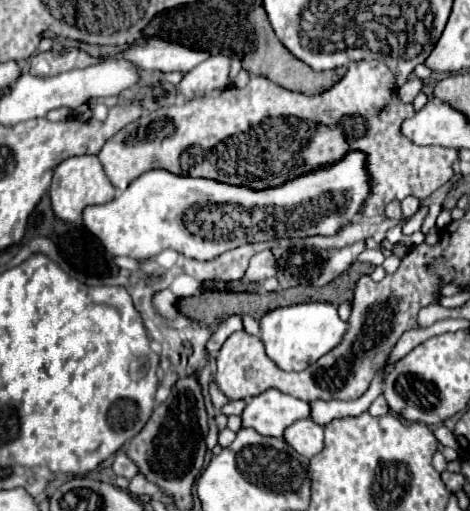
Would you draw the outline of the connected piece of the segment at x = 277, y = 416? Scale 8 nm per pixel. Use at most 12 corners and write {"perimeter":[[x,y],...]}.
{"perimeter":[[272,388],[248,400],[242,426],[280,438],[310,402]]}

